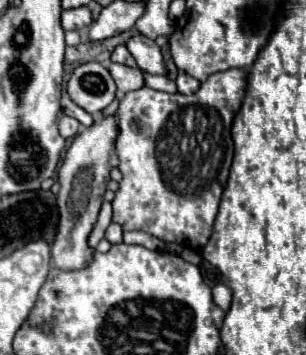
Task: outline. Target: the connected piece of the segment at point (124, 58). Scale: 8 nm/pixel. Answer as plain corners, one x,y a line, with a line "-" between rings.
116,46
114,52
112,52
112,62
120,62
120,64
126,64
126,66
136,66
136,60
132,60
132,54
128,52
128,48
124,46

